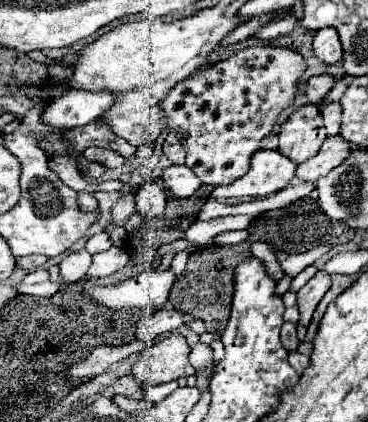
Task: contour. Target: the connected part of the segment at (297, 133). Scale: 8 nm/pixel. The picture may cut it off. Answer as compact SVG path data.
M340 79L326 97L322 97L318 103L308 103L296 109L288 121L282 123L282 129L278 133L280 145L278 151L292 159L294 163L302 163L316 155L320 145L326 139L326 129L322 123L322 105L328 101L338 101L342 91L346 91L348 81Z

